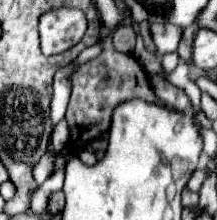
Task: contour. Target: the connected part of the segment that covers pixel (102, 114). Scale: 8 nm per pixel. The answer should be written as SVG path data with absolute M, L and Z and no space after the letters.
M111 38L101 40L101 46L103 46L103 54L91 62L85 62L71 78L73 94L71 94L71 102L69 102L65 118L67 118L69 130L71 130L69 146L75 150L81 150L87 142L91 142L93 138L107 132L111 128L113 108L117 108L117 104L121 104L125 100L139 98L139 100L145 100L149 104L165 106L163 100L159 100L155 96L147 72L131 54L117 52L113 48Z

